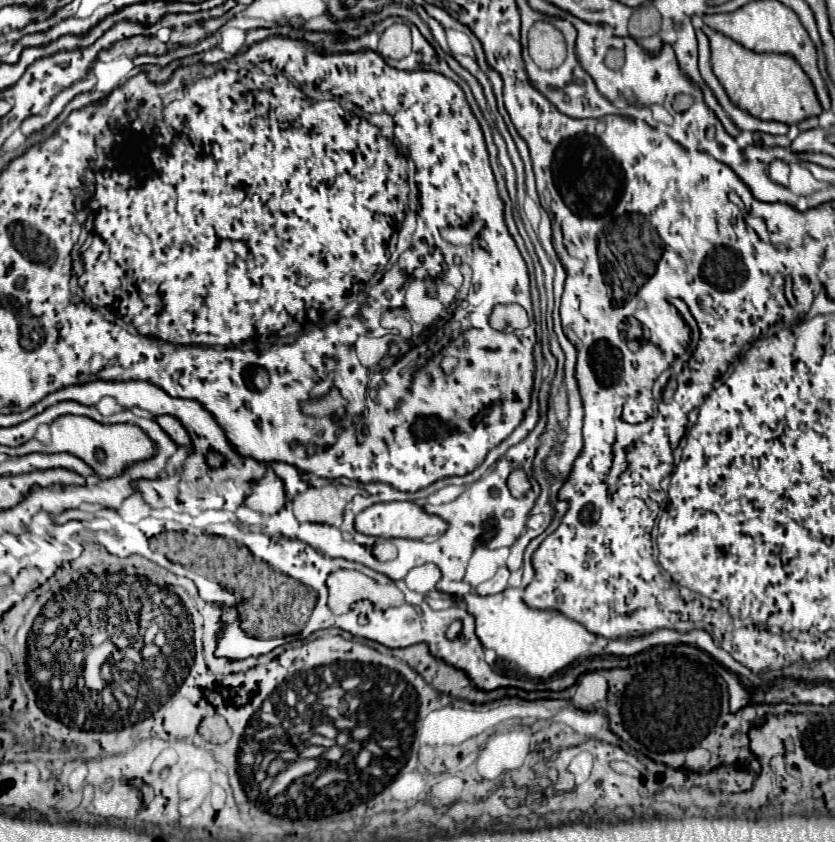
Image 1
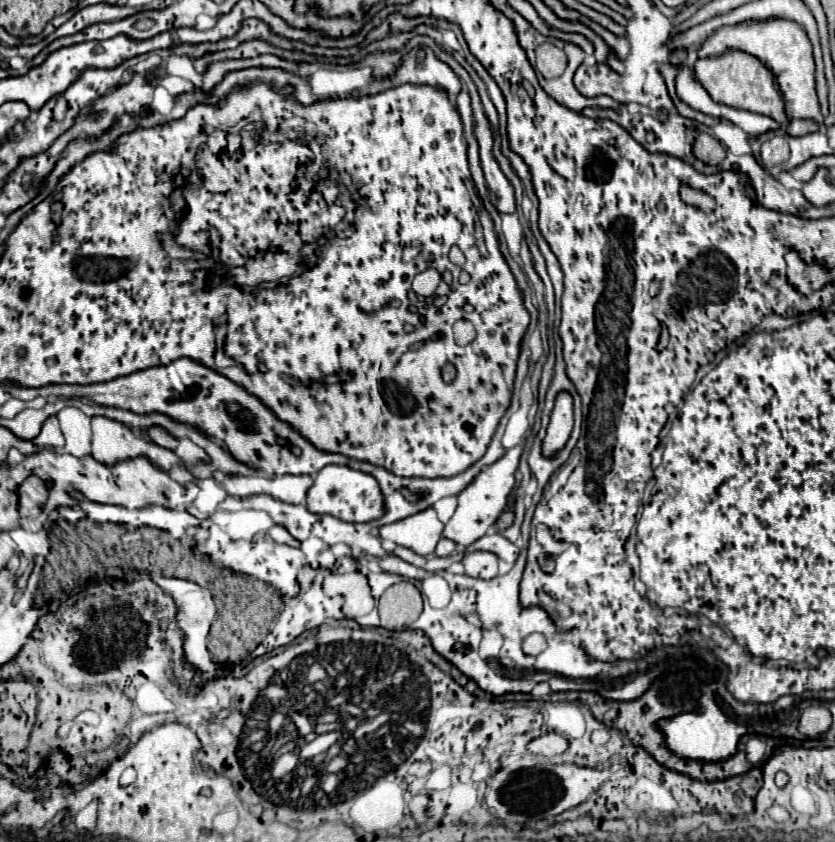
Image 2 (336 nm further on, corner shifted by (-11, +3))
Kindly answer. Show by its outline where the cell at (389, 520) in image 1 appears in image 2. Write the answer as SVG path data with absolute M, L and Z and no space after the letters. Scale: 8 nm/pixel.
M324 466L308 490L308 510L314 514L330 514L344 522L372 522L382 516L382 492L374 476L350 470L348 466Z

